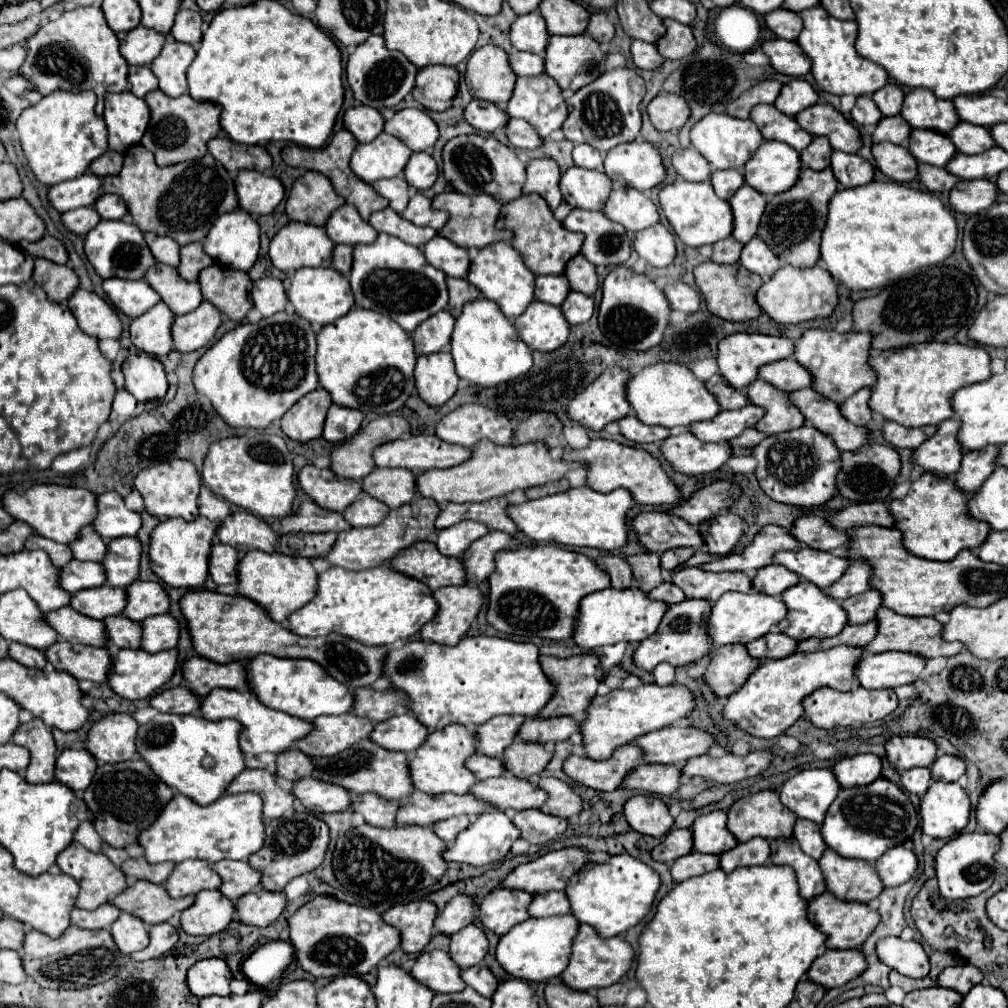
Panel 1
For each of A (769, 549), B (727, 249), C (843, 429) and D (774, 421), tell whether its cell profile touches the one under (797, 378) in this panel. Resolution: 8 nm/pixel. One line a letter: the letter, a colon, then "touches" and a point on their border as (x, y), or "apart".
A: apart
B: apart
C: touches (800, 389)
D: touches (774, 385)

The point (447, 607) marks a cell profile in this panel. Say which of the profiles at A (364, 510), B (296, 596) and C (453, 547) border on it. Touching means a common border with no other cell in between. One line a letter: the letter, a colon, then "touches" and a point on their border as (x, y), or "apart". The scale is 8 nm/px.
A: apart
B: apart
C: apart

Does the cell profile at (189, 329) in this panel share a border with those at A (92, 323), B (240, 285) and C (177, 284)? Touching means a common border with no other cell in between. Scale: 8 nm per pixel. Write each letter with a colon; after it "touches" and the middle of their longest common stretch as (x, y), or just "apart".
A: apart
B: touches (214, 306)
C: touches (190, 311)

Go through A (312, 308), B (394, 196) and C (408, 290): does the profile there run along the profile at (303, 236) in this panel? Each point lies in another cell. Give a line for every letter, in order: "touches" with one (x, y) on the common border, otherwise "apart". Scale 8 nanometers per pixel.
A: touches (309, 266)
B: apart
C: apart

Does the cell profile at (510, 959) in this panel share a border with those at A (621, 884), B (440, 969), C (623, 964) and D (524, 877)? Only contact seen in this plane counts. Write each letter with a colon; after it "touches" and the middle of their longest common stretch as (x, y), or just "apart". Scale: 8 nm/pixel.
A: touches (574, 917)
B: apart
C: touches (570, 950)
D: apart

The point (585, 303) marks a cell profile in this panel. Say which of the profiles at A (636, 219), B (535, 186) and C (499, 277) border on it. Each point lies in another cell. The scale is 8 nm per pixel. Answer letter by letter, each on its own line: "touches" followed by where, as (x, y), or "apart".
A: apart
B: apart
C: apart

